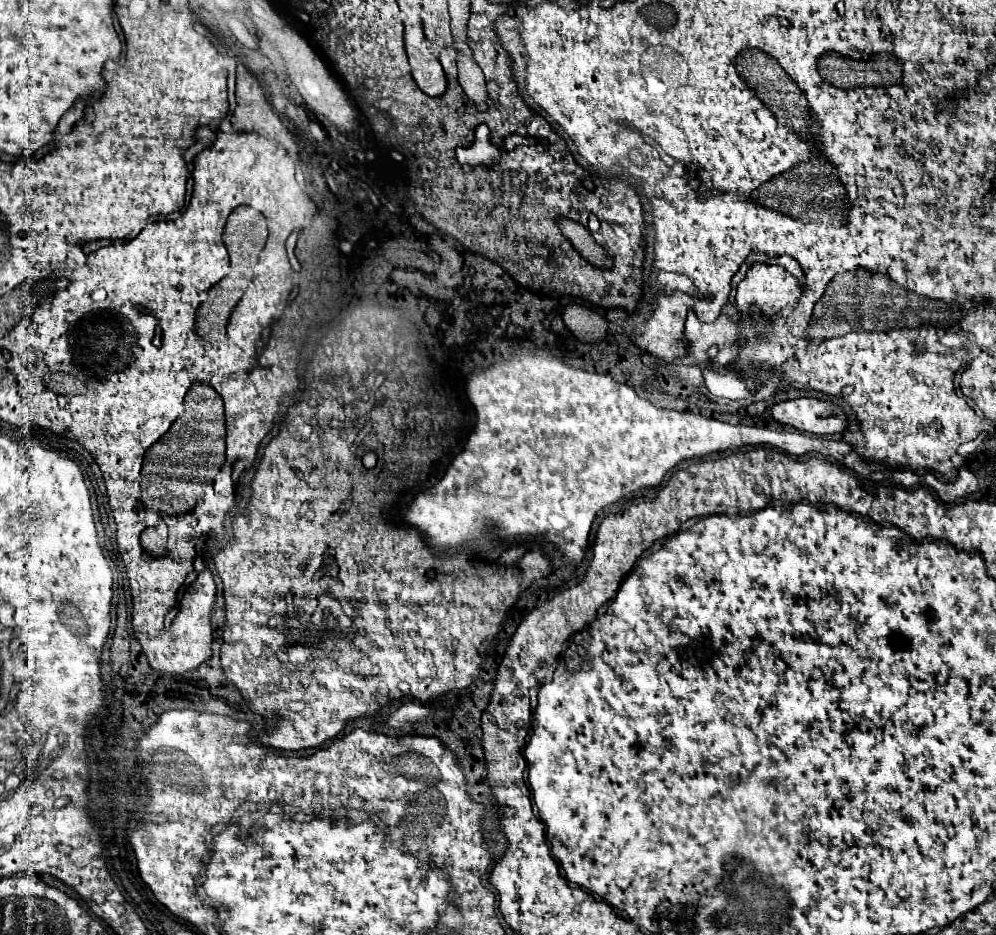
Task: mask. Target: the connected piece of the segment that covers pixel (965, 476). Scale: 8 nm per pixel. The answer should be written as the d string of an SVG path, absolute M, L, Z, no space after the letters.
M960 468L958 470L958 478L952 480L952 482L942 482L930 472L922 474L920 480L926 482L932 490L936 490L940 500L946 502L946 504L956 504L956 502L972 496L978 490L978 480L968 468Z

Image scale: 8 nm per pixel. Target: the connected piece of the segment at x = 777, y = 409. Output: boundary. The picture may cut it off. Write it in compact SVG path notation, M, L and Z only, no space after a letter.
M798 398L798 400L786 400L778 402L772 408L772 416L788 426L794 426L796 430L810 432L810 434L838 434L846 430L846 418L834 414L834 416L822 416L822 412L828 408L828 402L816 400L816 398Z

